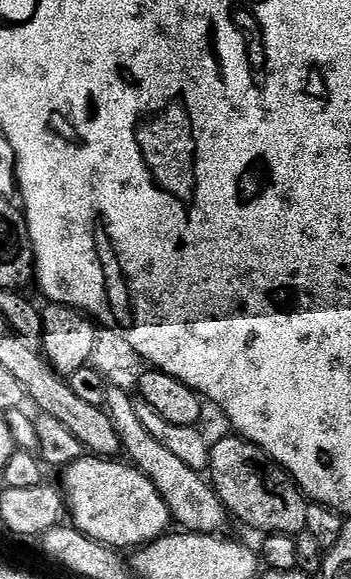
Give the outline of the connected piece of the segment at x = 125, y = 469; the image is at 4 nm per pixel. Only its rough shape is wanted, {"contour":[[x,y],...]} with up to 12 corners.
{"contour":[[125,460],[61,470],[73,528],[134,551],[166,536],[170,508]]}

